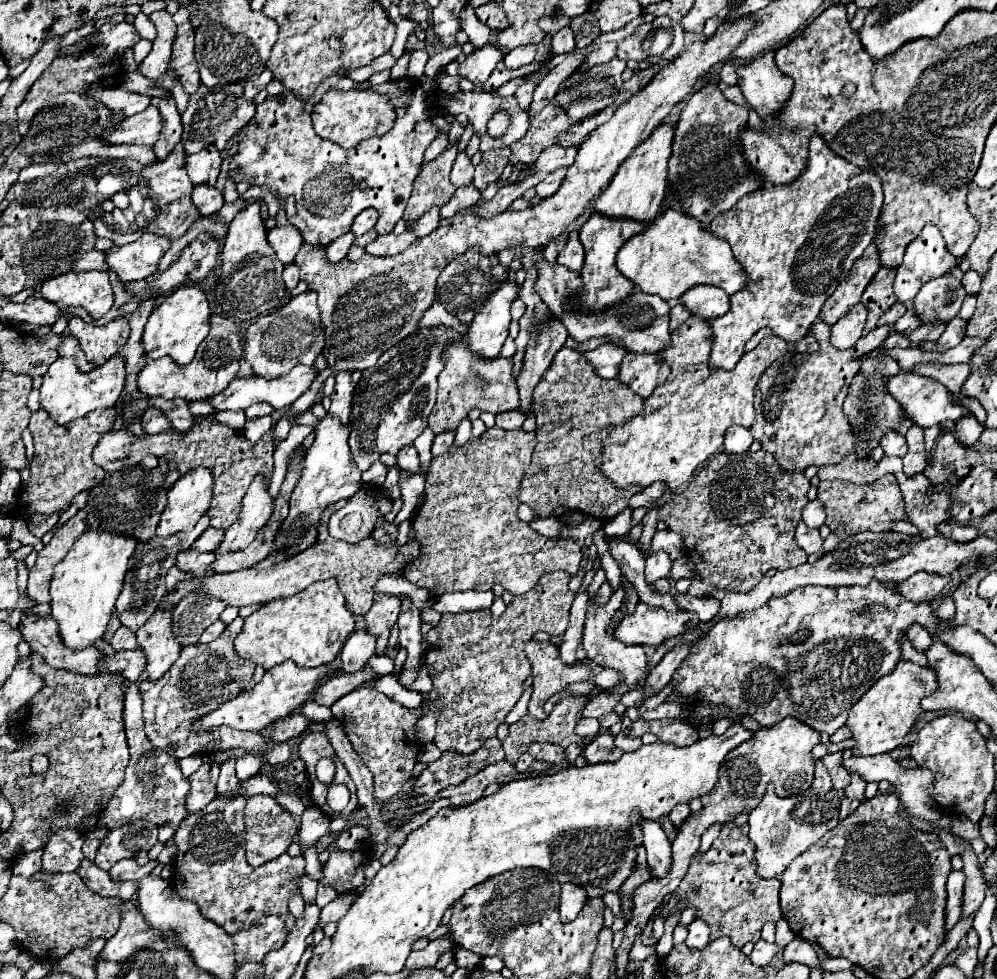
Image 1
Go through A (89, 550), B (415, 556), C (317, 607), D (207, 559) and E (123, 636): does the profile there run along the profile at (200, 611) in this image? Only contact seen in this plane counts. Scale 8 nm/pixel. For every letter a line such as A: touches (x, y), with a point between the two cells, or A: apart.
A: apart
B: touches (203, 594)
C: apart
D: apart
E: apart

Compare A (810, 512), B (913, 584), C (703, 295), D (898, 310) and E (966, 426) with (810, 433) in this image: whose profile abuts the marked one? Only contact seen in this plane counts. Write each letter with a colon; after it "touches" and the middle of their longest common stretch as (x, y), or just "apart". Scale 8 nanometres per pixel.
A: apart
B: apart
C: apart
D: touches (885, 325)
E: apart

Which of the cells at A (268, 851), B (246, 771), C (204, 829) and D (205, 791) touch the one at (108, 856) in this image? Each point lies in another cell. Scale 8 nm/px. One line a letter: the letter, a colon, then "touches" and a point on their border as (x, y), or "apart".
A: apart
B: apart
C: apart
D: apart

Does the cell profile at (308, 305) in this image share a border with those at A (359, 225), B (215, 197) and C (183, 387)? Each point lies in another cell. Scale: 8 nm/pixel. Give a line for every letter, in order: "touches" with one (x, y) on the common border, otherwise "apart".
A: apart
B: apart
C: touches (242, 343)

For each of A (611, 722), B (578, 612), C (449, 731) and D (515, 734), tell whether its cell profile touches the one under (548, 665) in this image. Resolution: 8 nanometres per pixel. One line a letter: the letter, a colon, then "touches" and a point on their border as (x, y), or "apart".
A: apart
B: touches (564, 661)
C: touches (526, 656)
D: touches (535, 717)

